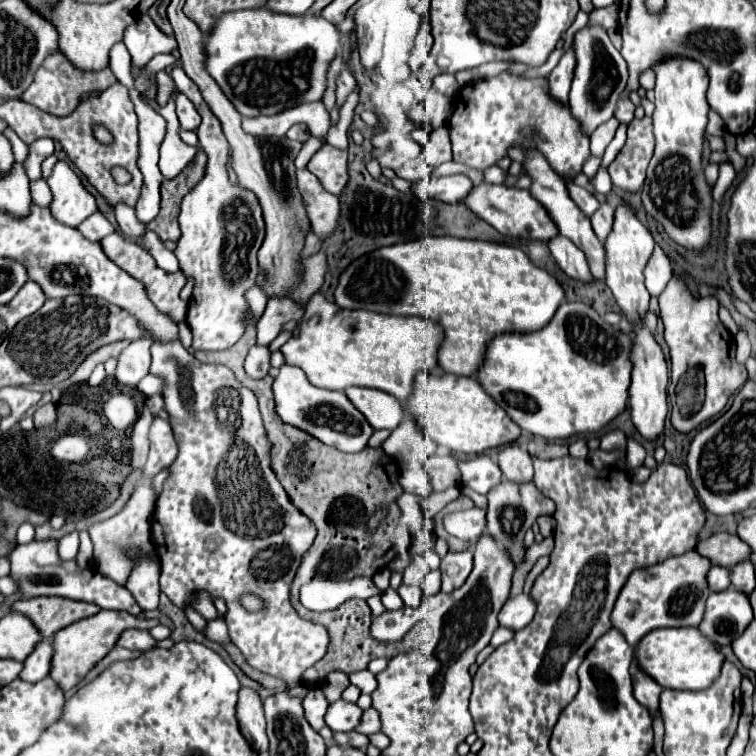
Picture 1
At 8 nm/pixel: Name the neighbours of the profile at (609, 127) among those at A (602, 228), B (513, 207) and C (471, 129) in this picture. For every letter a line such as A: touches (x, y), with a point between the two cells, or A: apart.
A: apart
B: apart
C: touches (588, 146)

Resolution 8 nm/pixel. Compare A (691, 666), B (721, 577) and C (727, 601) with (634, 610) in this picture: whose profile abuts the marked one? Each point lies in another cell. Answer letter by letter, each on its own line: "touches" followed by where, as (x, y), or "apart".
A: touches (661, 628)
B: touches (706, 579)
C: touches (704, 608)

